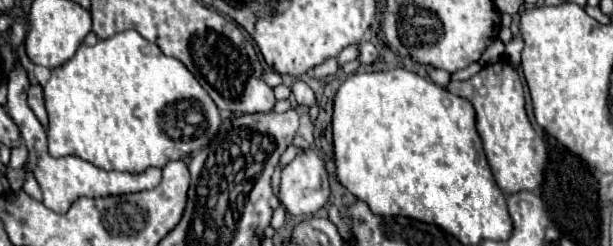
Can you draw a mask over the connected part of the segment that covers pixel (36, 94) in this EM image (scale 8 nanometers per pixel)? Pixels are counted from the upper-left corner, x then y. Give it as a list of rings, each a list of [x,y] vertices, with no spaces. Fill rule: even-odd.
[[[32,85],[30,87],[28,105],[34,111],[36,119],[42,123],[42,127],[48,127],[48,117],[46,117],[46,109],[44,109],[44,95],[42,95],[42,87],[40,85]]]

